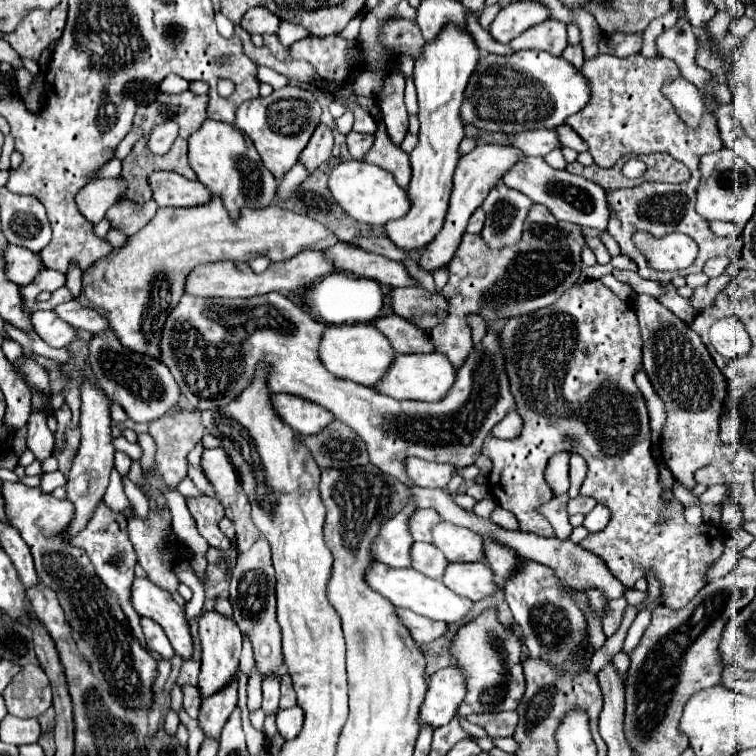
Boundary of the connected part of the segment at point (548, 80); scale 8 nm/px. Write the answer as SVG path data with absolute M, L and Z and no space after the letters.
M517 51L509 57L487 55L465 89L461 117L483 131L523 133L529 129L555 129L591 99L591 81L563 57L545 51Z

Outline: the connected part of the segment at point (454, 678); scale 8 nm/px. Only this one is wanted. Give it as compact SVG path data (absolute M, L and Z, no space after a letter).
M449 665L437 671L427 689L425 703L421 705L419 723L441 727L449 723L465 699L465 671L459 665Z

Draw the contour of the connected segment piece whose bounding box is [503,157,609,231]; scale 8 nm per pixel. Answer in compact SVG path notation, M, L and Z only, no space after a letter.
M525 157L507 173L503 183L527 195L533 203L545 205L561 221L569 221L581 227L593 227L599 231L605 231L607 227L609 207L605 199L605 189L585 177L577 177L567 171L557 171L549 167L543 157Z

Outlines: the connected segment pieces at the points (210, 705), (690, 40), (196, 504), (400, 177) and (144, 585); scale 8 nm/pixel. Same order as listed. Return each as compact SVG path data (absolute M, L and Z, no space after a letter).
M237 675L233 677L233 681L229 685L219 689L217 695L213 693L211 697L203 699L201 711L199 711L199 725L201 725L203 733L207 737L219 739L221 729L223 729L225 721L229 719L231 711L235 709L235 705L237 705Z
M681 19L675 23L675 27L671 27L669 31L665 31L663 35L657 37L657 49L661 51L663 57L673 59L679 67L679 71L683 73L683 77L687 77L687 81L691 81L695 87L699 87L703 93L715 93L715 97L725 103L725 105L733 105L733 93L729 89L727 83L711 83L711 75L703 69L699 69L695 65L695 51L697 51L697 35L695 29L691 31L691 23L687 19Z
M191 497L191 499L187 499L187 507L189 507L191 517L197 523L199 533L209 541L209 545L219 551L229 551L231 541L219 529L219 521L225 517L221 503L217 499L209 499L209 497Z
M379 121L377 123L377 131L375 131L375 143L369 149L369 155L365 155L365 161L375 163L387 171L391 171L397 179L397 183L405 189L411 181L411 163L409 163L409 155L395 145L389 135L385 125Z
M147 577L135 579L133 607L141 617L149 617L165 629L175 653L181 659L187 661L193 657L193 639L189 631L189 621L185 617L183 607L179 607L173 601L171 593L159 589Z

